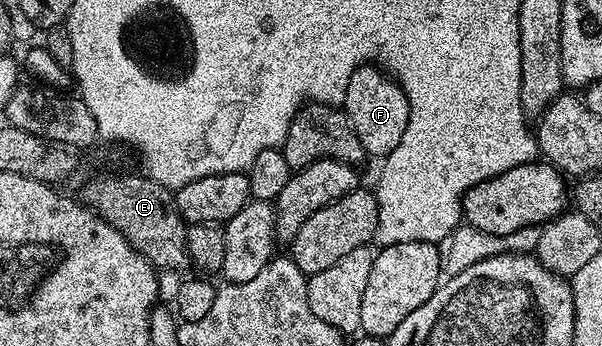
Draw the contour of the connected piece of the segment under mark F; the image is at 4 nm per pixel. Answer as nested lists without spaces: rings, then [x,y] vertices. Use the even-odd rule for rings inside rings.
[[[372,63],[363,64],[351,74],[347,82],[347,90],[343,101],[343,110],[349,116],[355,134],[359,134],[359,142],[363,142],[363,150],[370,156],[384,158],[399,146],[409,121],[409,103],[407,94],[392,76]]]

